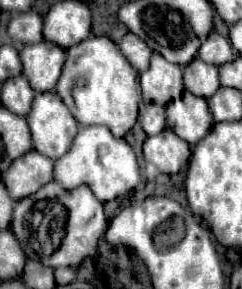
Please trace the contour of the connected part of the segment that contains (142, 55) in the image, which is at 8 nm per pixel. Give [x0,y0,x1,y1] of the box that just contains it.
[120,32,152,72]

